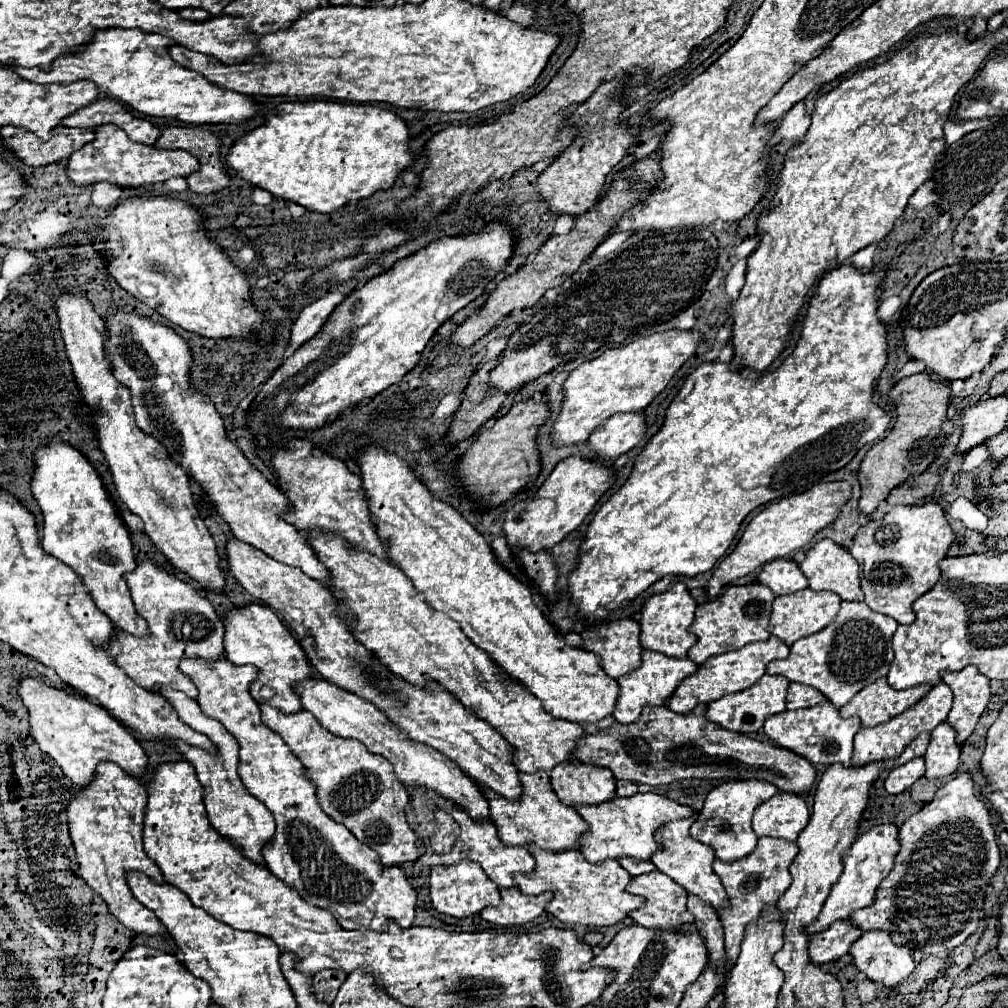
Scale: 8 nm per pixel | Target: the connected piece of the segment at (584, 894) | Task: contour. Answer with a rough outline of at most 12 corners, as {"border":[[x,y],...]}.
{"border":[[532,848],[524,894],[550,890],[564,924],[622,922],[644,904],[616,860]]}

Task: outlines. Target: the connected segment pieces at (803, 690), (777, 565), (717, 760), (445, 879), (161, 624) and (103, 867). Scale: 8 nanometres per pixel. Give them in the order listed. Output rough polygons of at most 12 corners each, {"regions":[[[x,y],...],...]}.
{"regions":[[[790,684],[786,708],[798,710],[824,702],[826,696],[812,686]],[[772,560],[756,582],[776,596],[794,594],[808,586],[792,560]],[[644,708],[584,734],[574,758],[616,780],[766,780],[812,788],[812,764],[704,718]],[[480,864],[430,870],[434,908],[466,918],[500,904]],[[152,560],[126,574],[150,638],[116,664],[142,688],[198,696],[182,658],[218,660],[224,624],[208,598]],[[96,768],[66,808],[80,876],[138,934],[168,936],[126,870],[164,882],[142,848],[146,788]]]}

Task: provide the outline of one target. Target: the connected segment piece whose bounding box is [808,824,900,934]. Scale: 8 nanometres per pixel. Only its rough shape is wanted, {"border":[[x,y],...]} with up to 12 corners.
{"border":[[894,824],[874,826],[842,858],[808,934],[874,904],[898,848]]}

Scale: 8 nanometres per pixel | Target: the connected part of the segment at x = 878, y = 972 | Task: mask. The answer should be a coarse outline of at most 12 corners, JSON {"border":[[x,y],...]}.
{"border":[[864,932],[850,948],[870,980],[896,986],[914,972],[910,948],[888,932]]}

